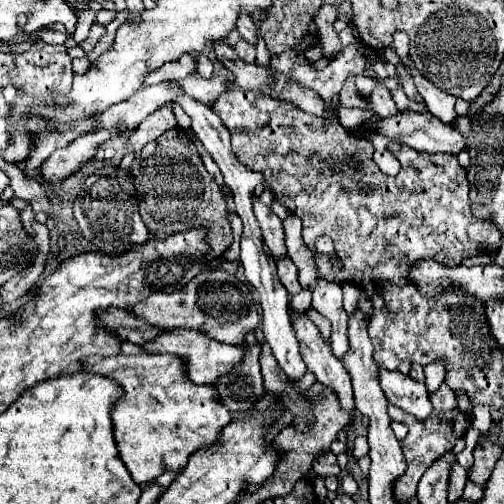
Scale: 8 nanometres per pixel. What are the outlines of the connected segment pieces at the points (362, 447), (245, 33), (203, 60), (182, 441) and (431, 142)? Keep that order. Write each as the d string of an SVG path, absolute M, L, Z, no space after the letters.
M358 436L353 442L352 456L354 459L359 460L369 452L369 445L366 436Z
M246 14L240 16L240 20L238 20L238 32L240 32L240 36L246 42L256 44L256 26L254 26L254 22L252 22L250 16L246 16Z
M198 54L196 58L198 58L198 72L196 74L210 78L212 76L212 60L206 54Z
M90 356L86 360L86 372L112 378L124 390L110 414L118 454L136 484L148 484L166 470L184 468L190 454L212 446L222 428L230 424L230 412L220 402L216 388L212 384L198 386L190 382L184 360L178 356Z
M398 112L392 118L374 120L372 124L364 122L364 126L420 152L460 154L466 150L462 134L454 132L454 128L446 124L440 124L440 120L434 120L430 112Z

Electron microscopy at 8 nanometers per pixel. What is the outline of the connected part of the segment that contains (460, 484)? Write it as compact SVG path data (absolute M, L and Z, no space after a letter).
M454 462L454 466L450 468L450 480L448 480L448 502L456 502L462 496L466 478L468 478L466 470L458 462Z

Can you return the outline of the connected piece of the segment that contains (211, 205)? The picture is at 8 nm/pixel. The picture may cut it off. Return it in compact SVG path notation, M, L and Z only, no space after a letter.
M180 128L166 130L160 138L146 144L140 152L136 152L134 162L130 166L130 174L134 178L140 216L152 238L164 240L174 232L184 232L190 228L206 228L206 242L210 250L200 256L200 260L220 258L232 244L232 228L226 214L226 202L222 188L214 176L204 168L194 142Z

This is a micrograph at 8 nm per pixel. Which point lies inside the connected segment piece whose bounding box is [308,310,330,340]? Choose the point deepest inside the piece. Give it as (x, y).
(322, 324)

